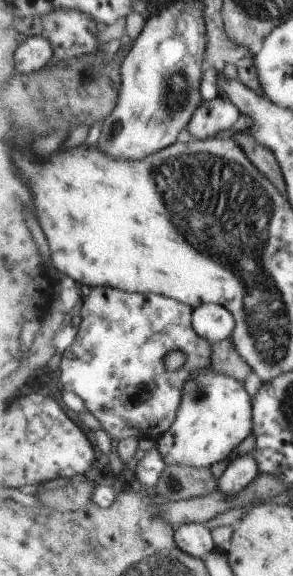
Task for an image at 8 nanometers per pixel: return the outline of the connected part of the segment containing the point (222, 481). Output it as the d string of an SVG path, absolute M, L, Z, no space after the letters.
M241 454L232 460L219 479L219 488L227 495L240 493L260 474L258 461L253 454Z

